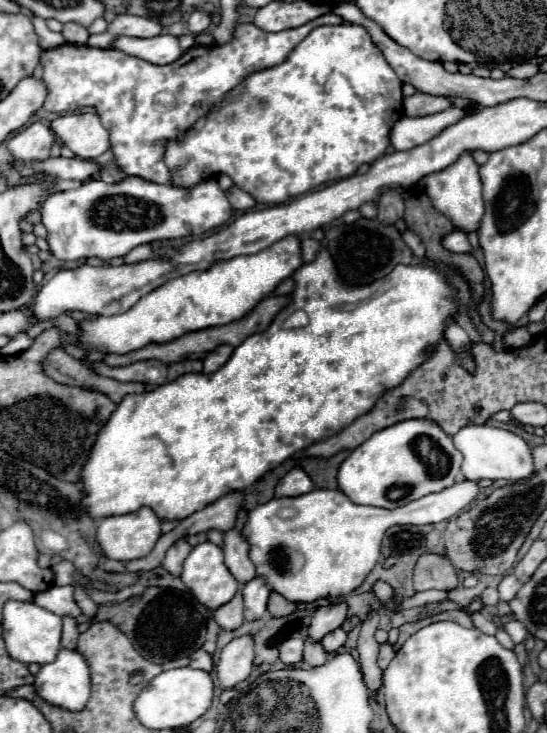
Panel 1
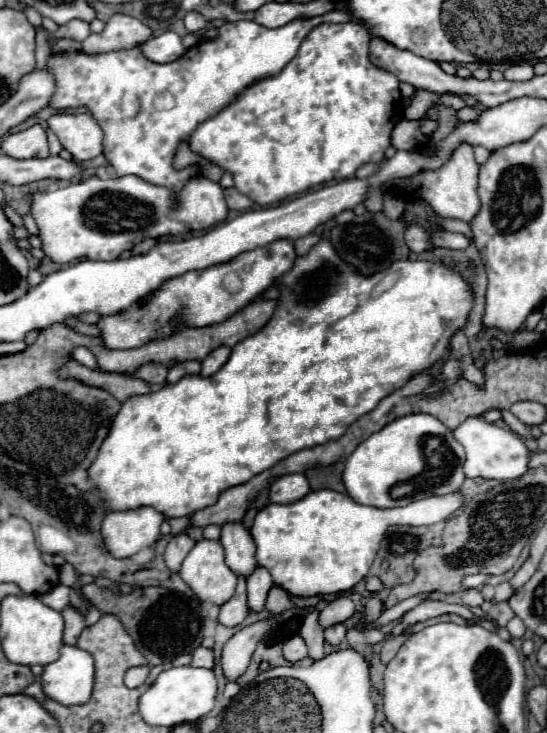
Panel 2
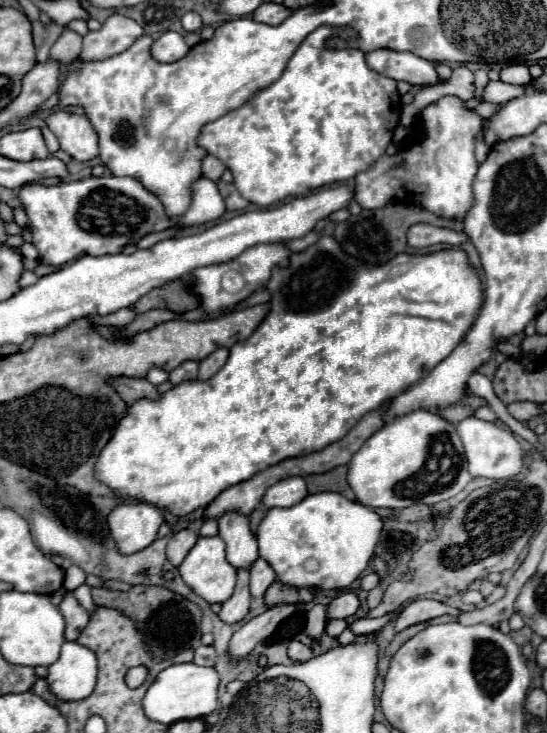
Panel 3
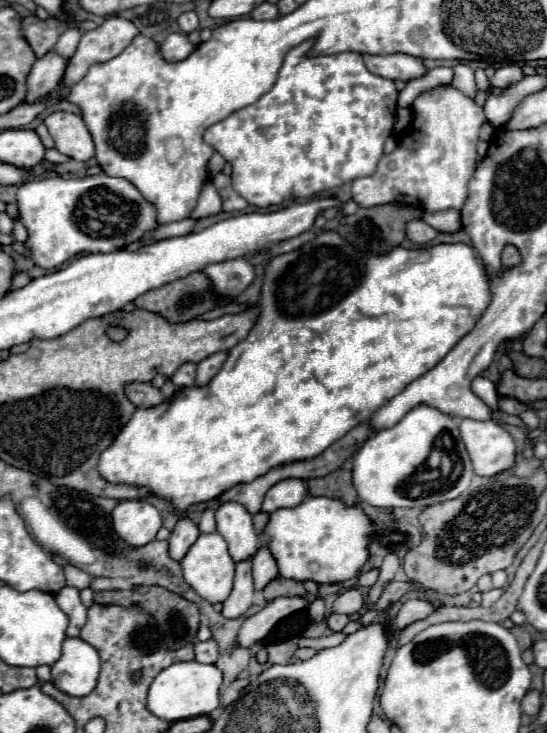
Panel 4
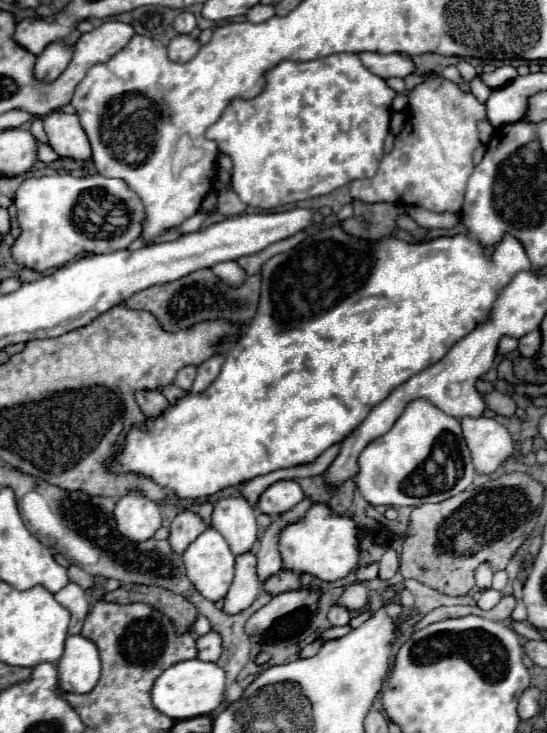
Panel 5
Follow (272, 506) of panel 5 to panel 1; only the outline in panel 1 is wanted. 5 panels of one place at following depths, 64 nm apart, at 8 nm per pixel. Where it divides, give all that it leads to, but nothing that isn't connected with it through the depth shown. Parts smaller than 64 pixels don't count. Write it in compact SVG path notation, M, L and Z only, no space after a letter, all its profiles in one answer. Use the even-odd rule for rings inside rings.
M292 468L276 486L276 498L282 498L282 496L300 496L300 494L306 494L314 488L310 476L302 470L302 468Z

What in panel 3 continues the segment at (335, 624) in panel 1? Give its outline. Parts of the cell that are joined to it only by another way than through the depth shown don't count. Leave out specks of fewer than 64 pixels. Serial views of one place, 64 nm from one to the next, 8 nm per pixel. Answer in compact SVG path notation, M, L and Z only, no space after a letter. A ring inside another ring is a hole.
M342 592L338 594L330 604L328 604L328 610L326 610L326 618L328 620L334 620L334 618L348 618L352 614L356 614L360 602L358 602L358 596L354 592Z

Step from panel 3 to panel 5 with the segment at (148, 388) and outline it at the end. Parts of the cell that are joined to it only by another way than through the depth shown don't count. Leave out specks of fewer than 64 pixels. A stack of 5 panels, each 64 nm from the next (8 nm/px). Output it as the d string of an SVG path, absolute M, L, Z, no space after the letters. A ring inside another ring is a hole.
M136 390L134 396L136 396L140 410L146 416L158 416L160 412L164 412L170 406L170 402L162 396L160 390Z

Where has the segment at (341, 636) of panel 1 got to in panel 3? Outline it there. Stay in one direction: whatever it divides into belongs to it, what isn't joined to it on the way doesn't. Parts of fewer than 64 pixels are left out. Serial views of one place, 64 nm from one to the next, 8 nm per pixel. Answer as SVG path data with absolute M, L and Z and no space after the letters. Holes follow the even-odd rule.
M328 620L328 624L326 624L326 634L328 634L330 638L338 638L346 628L348 628L346 620Z

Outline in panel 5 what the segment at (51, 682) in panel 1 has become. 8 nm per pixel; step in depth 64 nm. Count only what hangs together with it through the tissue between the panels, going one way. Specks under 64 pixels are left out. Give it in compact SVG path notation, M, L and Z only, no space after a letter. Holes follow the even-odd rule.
M68 636L64 654L58 660L58 686L64 692L86 694L100 678L100 656L84 636Z

